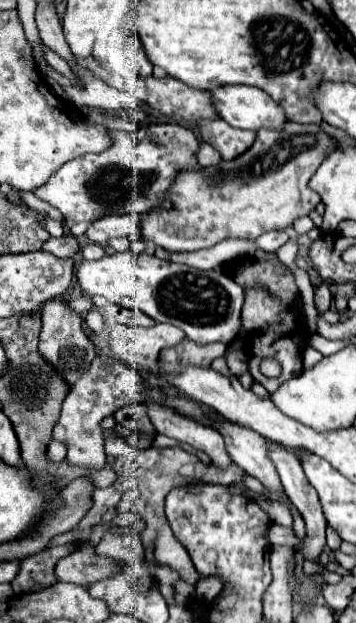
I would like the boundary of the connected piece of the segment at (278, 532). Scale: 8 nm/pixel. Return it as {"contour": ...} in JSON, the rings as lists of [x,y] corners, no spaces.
{"contour":[[[275,523],[267,529],[265,537],[271,545],[297,545],[297,537],[295,537],[293,529],[287,529],[287,527],[281,527]]]}

